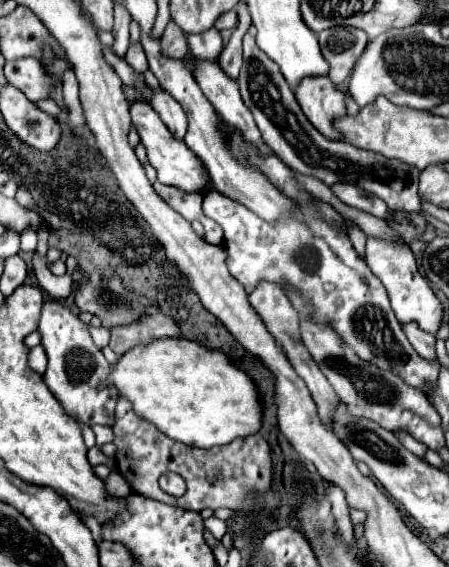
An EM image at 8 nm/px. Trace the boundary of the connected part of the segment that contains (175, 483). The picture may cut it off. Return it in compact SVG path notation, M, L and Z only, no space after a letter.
M168 472L159 479L160 485L167 485L167 493L175 497L182 496L186 491L186 483L179 474Z

